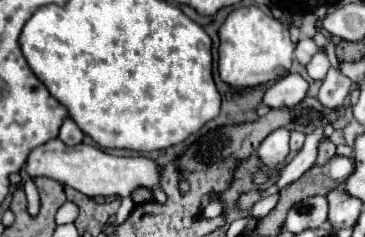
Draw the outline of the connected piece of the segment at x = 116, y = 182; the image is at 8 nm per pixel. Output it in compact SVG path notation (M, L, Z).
M52 139L40 147L36 147L24 165L24 171L30 177L48 177L54 181L60 181L62 185L70 185L76 191L88 195L88 197L122 197L124 205L132 205L130 193L136 187L148 187L152 189L158 185L158 167L152 159L146 157L116 157L110 153L104 153L92 145L80 143L80 145L64 145L60 139Z

